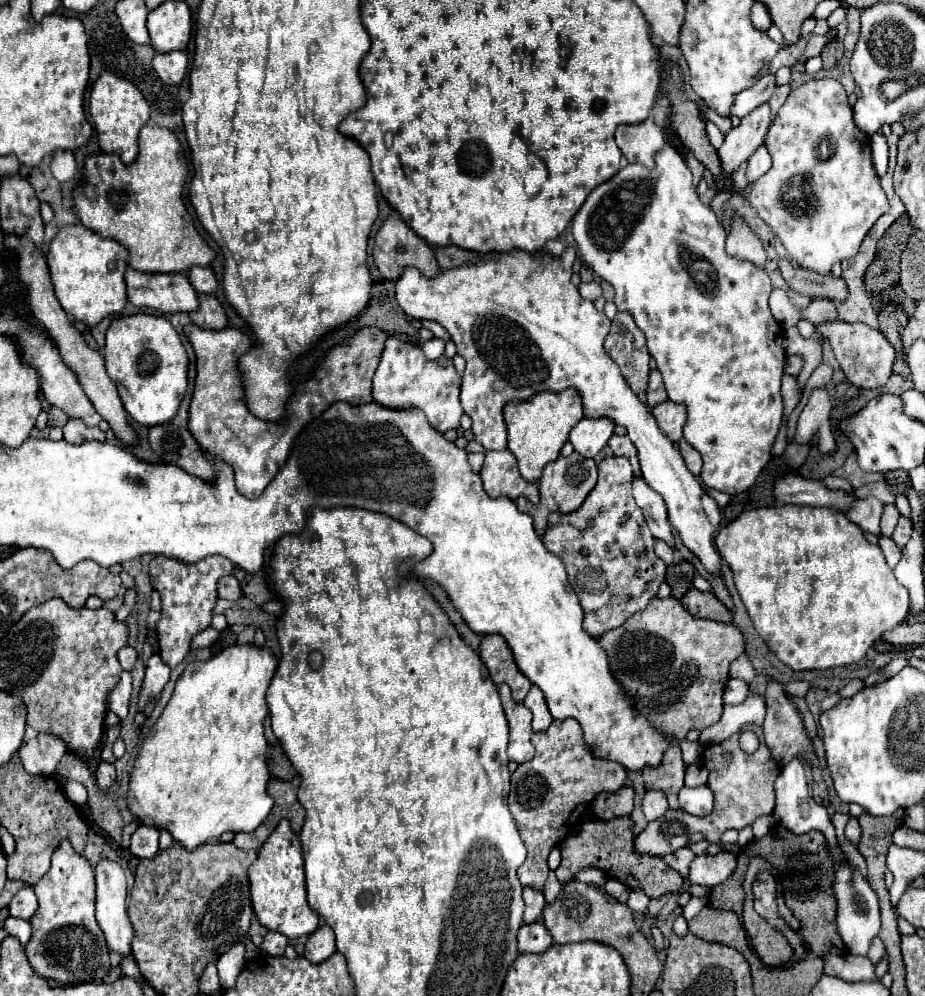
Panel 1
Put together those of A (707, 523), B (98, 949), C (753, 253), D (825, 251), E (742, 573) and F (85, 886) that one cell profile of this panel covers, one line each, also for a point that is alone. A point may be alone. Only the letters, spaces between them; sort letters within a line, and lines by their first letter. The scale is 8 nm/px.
A
B F
C
D
E

